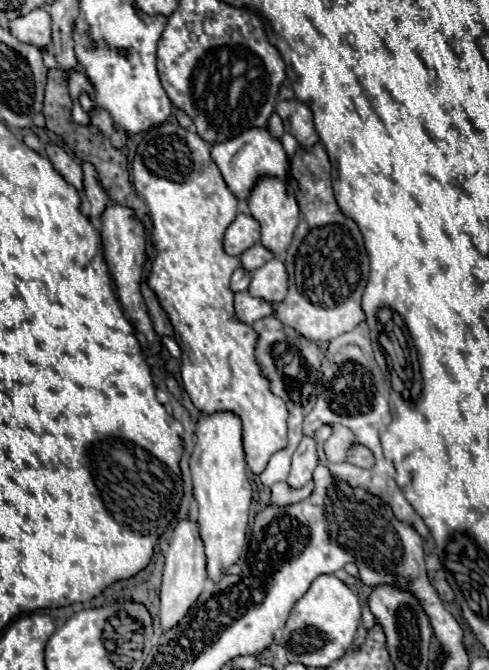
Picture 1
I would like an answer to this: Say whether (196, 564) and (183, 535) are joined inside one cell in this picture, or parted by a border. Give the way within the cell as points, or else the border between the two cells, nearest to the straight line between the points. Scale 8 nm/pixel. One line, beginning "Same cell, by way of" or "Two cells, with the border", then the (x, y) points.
Same cell, by way of (197, 547)

